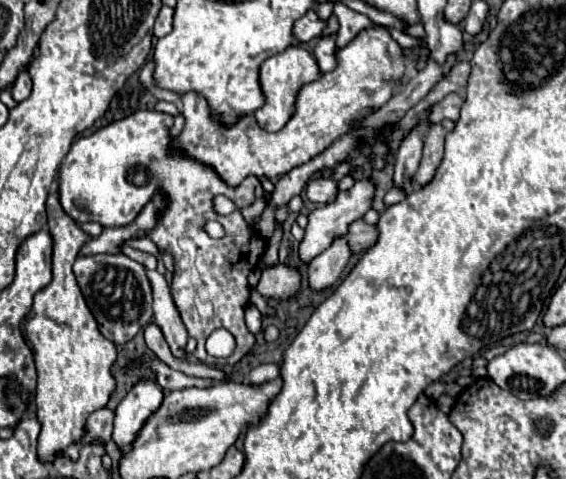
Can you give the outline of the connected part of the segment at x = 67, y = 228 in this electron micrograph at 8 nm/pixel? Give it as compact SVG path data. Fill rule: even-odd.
M57 188L47 198L47 216L53 238L53 280L45 290L35 294L33 308L21 323L22 334L33 351L37 366L35 408L41 422L37 448L41 460L51 460L57 450L65 450L69 444L77 442L83 436L87 416L107 404L115 390L111 364L117 358L115 344L99 332L71 270L79 250L93 236L83 232L79 224L65 214Z

